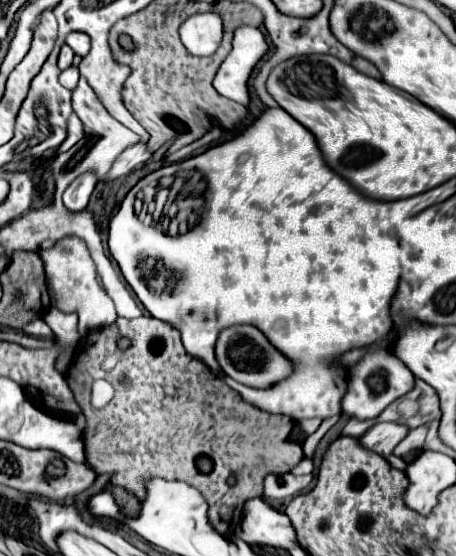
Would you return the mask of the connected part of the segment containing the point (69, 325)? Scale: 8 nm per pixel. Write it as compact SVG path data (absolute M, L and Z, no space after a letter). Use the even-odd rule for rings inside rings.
M48 308L44 312L44 322L52 328L54 340L60 346L60 354L56 358L56 368L60 374L66 374L72 358L72 348L80 342L80 332L78 332L78 318L74 314L58 312L58 308Z

